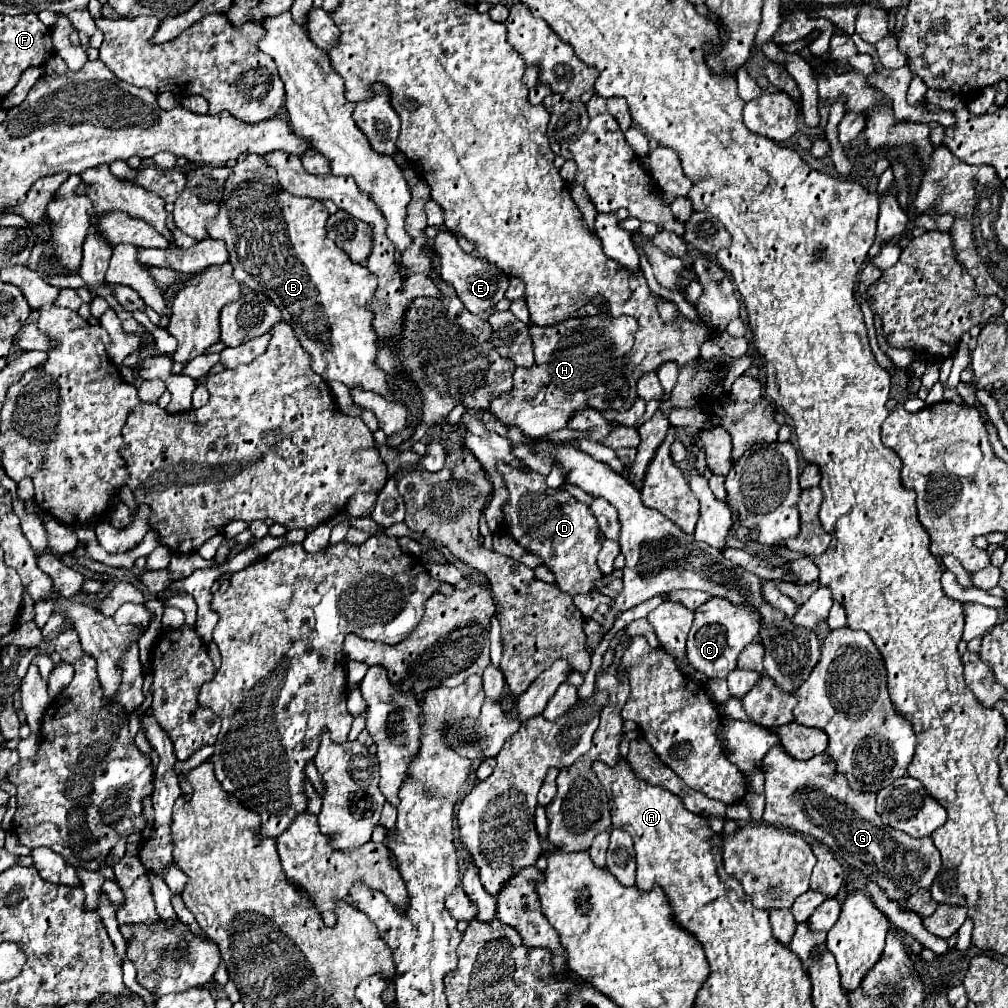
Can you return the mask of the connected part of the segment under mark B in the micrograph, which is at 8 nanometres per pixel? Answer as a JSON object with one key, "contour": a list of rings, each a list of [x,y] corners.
{"contour":[[[246,153],[238,157],[238,163],[226,179],[220,211],[206,225],[206,231],[210,239],[226,243],[234,277],[248,289],[264,293],[270,301],[274,301],[282,313],[282,321],[294,329],[300,345],[312,357],[314,373],[328,383],[340,381],[346,387],[364,385],[364,389],[376,391],[390,401],[400,401],[400,395],[396,395],[388,385],[384,371],[374,365],[378,345],[374,329],[370,329],[370,311],[366,309],[366,301],[374,295],[376,277],[364,265],[346,259],[346,253],[342,253],[334,241],[326,237],[328,217],[330,213],[324,209],[322,201],[290,195],[278,185],[276,171],[262,157]]]}

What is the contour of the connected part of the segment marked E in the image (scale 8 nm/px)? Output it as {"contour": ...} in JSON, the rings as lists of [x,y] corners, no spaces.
{"contour":[[[440,231],[434,241],[434,249],[440,259],[440,277],[444,279],[444,283],[450,283],[456,289],[460,301],[466,305],[468,311],[484,313],[484,311],[492,309],[504,297],[504,293],[508,289],[508,275],[500,267],[492,265],[490,261],[464,253],[452,233]]]}

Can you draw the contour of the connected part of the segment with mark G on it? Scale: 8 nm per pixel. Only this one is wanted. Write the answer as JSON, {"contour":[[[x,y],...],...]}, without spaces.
{"contour":[[[774,745],[766,757],[764,757],[764,793],[766,793],[766,809],[764,817],[766,823],[770,825],[786,825],[792,831],[800,831],[804,835],[810,835],[812,839],[824,843],[830,847],[838,859],[846,861],[850,867],[856,867],[862,871],[864,877],[874,881],[890,901],[902,901],[906,903],[910,895],[916,893],[916,889],[928,889],[940,871],[940,853],[934,847],[930,837],[914,839],[908,833],[890,829],[884,825],[876,813],[876,797],[874,793],[862,793],[862,791],[852,791],[846,785],[846,777],[840,777],[834,773],[834,765],[826,761],[826,755],[816,755],[808,761],[798,761],[792,759],[782,745]]]}

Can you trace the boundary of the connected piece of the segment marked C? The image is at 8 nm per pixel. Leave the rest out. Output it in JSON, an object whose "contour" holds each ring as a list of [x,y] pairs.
{"contour":[[[710,597],[694,611],[694,623],[688,633],[688,661],[708,679],[726,679],[726,675],[736,669],[738,653],[756,639],[758,631],[760,617],[752,609],[734,607],[726,599]]]}

